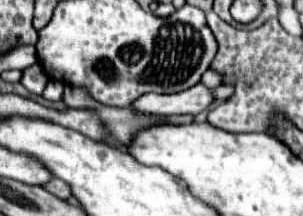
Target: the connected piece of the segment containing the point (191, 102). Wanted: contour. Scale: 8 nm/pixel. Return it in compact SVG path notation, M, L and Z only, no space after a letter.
M196 84L178 94L142 94L132 102L132 110L148 116L174 116L174 114L192 114L206 110L212 102L212 94L206 86Z

